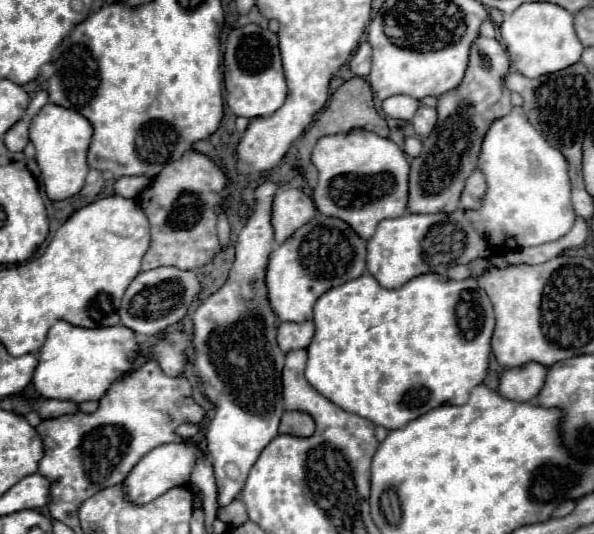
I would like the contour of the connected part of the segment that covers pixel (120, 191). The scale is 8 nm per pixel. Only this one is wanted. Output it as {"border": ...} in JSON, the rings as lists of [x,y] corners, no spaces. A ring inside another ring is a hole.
{"border":[[[148,175],[120,177],[114,183],[114,193],[116,195],[122,195],[122,197],[138,197],[150,183],[152,183],[152,177],[148,177]]]}

